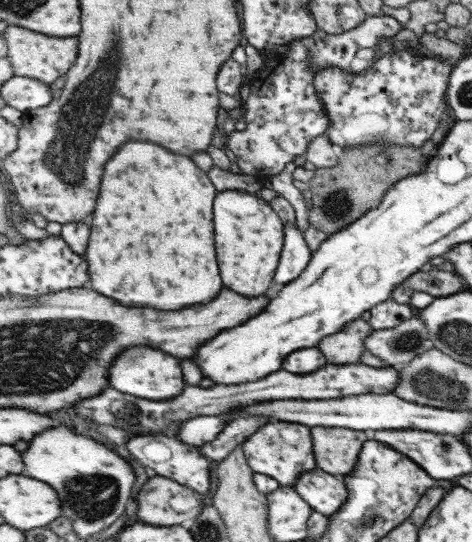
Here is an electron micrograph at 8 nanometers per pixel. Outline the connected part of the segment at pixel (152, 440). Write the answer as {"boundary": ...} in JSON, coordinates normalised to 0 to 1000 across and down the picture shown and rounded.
{"boundary":[[[345,801],[288,804],[263,823],[278,836],[282,847],[290,849],[303,862],[324,865],[333,876],[362,882],[428,911],[441,908],[449,897],[449,878],[445,878],[445,867],[449,867],[445,854],[449,851],[428,839],[424,823],[394,819],[377,808]]]}

